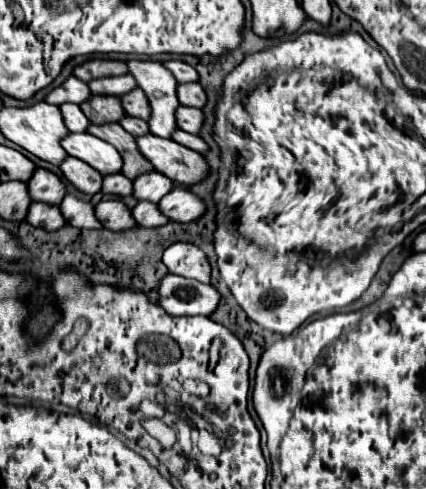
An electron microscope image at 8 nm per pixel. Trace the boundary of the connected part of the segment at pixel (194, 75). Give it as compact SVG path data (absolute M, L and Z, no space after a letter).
M168 60L168 62L162 62L172 74L174 74L174 78L182 84L182 82L196 82L198 80L198 72L192 68L192 66L188 66L186 62L182 62L182 60Z

